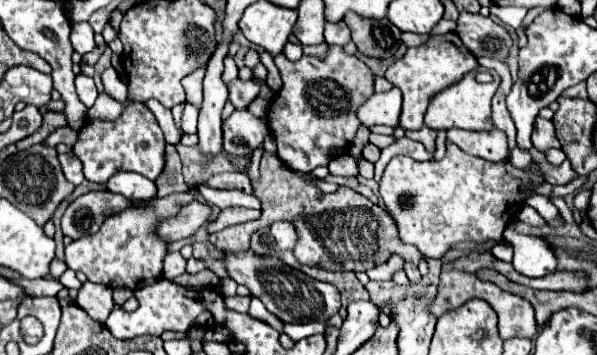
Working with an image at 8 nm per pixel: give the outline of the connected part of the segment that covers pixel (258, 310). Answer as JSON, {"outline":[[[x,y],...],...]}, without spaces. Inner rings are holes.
{"outline":[[[251,299],[251,307],[249,307],[249,315],[251,317],[257,317],[257,319],[263,319],[263,321],[267,321],[273,329],[277,329],[279,333],[283,331],[283,327],[285,327],[285,323],[283,321],[279,321],[279,317],[275,317],[271,311],[267,311],[267,307],[259,301],[259,299]]]}

